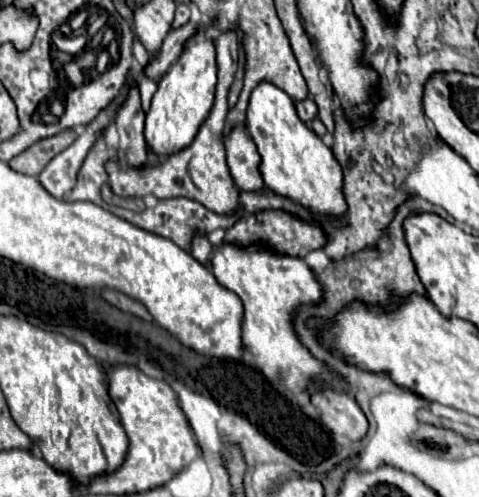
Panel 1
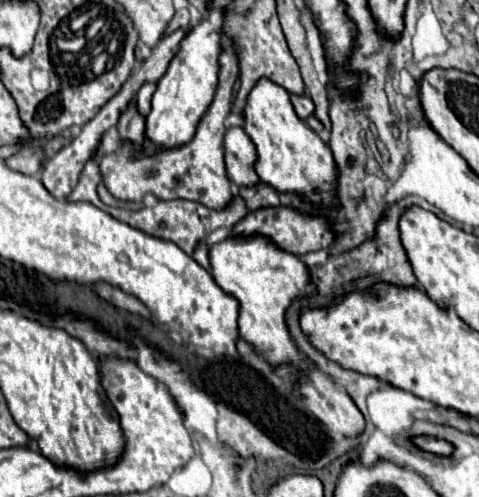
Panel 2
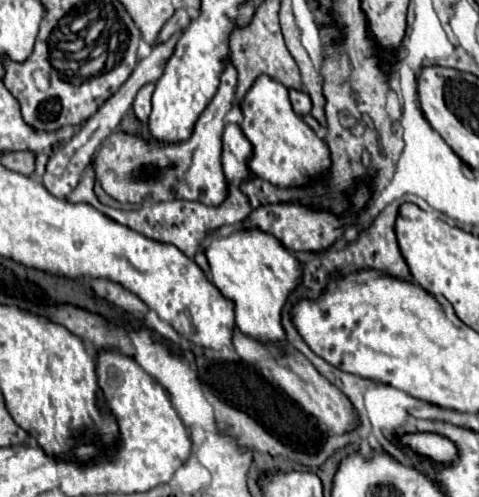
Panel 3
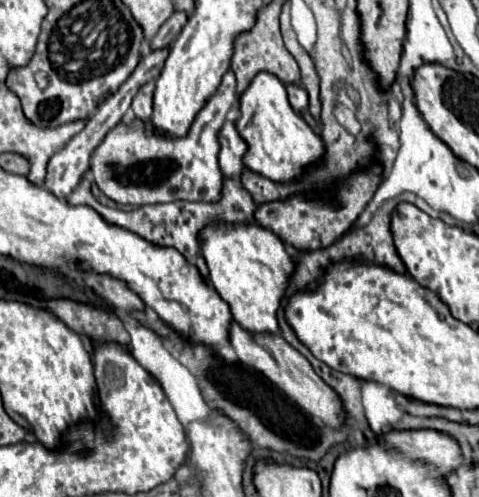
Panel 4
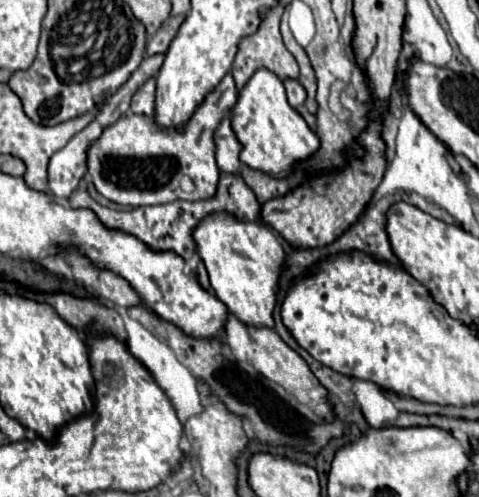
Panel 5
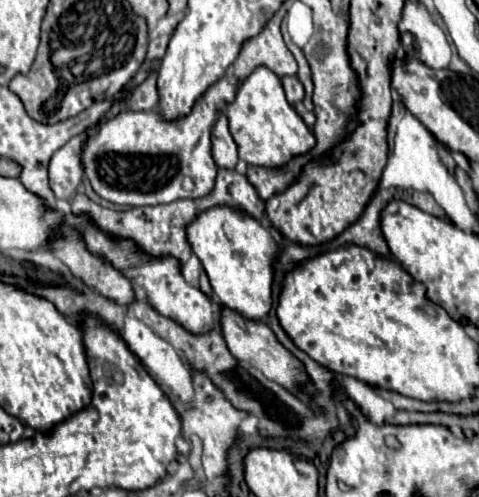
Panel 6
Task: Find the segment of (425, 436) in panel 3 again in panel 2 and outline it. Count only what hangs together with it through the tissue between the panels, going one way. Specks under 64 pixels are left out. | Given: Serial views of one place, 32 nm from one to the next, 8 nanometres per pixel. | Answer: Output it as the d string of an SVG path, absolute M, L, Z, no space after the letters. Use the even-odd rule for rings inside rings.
M420 436L420 438L414 438L416 446L420 446L422 450L426 452L432 452L432 454L438 454L438 456L450 456L452 454L452 446L444 440L438 440L438 438L428 438L428 436Z

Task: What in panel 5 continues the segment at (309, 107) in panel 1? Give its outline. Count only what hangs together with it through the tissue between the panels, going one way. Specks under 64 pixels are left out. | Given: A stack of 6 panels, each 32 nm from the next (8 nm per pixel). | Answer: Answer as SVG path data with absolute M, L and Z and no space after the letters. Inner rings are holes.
M284 80L284 86L286 86L286 92L288 92L288 102L292 108L298 108L298 106L304 106L306 102L306 92L302 88L302 84L298 80Z

